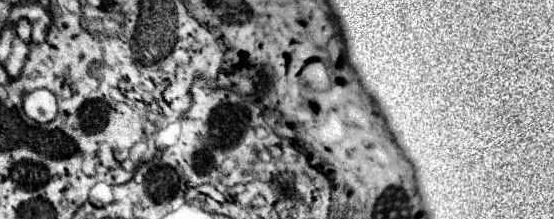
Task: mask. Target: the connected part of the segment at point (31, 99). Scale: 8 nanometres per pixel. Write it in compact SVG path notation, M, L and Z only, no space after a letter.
M45 88L33 90L31 94L25 96L23 110L25 110L25 114L31 120L35 120L39 124L51 122L57 116L57 100L55 100L55 94L49 92L49 90L45 90Z

